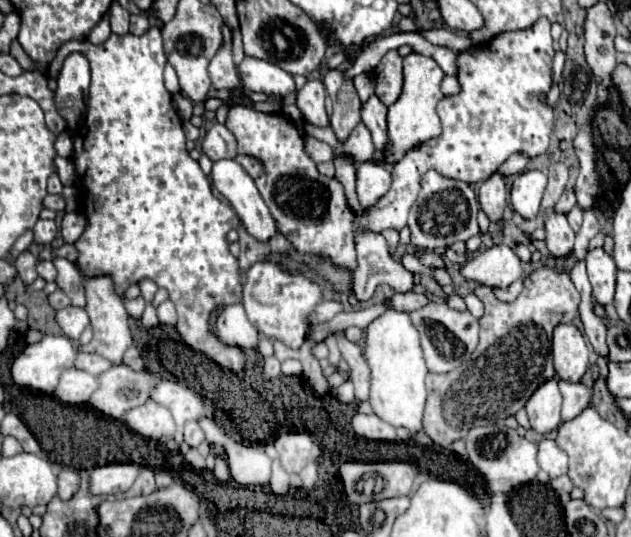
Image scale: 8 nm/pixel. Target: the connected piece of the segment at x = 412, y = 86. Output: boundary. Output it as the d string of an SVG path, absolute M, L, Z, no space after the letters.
M410 53L408 57L404 57L404 89L400 99L392 107L388 107L388 137L392 139L392 147L386 155L386 161L396 163L396 159L402 159L402 155L408 153L414 145L440 135L442 127L436 115L436 105L440 99L444 99L440 91L442 79L444 71L434 59L422 57L420 53Z

